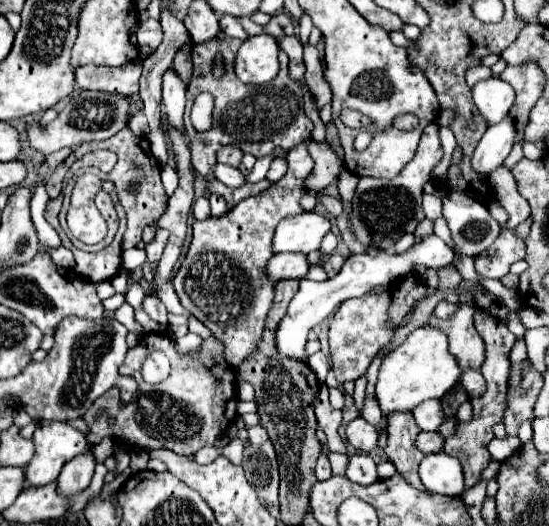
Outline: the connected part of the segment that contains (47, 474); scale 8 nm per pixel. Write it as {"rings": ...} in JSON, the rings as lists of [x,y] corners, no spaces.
{"rings":[[[39,421],[33,445],[35,455],[25,467],[25,483],[33,487],[57,481],[63,465],[87,449],[85,435],[61,421]]]}

